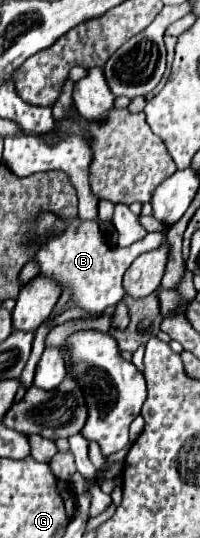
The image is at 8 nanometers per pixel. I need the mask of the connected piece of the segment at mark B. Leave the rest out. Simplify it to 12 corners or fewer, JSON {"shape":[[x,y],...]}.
{"shape":[[36,214],[38,274],[96,320],[124,298],[122,276],[162,232],[110,246],[94,220]]}

